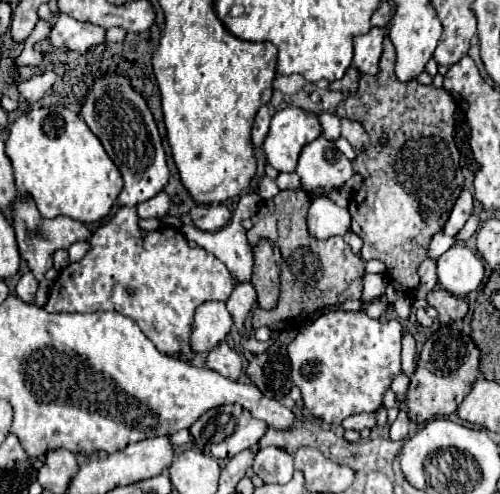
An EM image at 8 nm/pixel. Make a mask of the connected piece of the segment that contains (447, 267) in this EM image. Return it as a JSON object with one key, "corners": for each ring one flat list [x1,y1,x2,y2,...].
{"corners":[[454,244,438,258,438,282,456,296,466,296,484,280,484,264,468,246]]}

